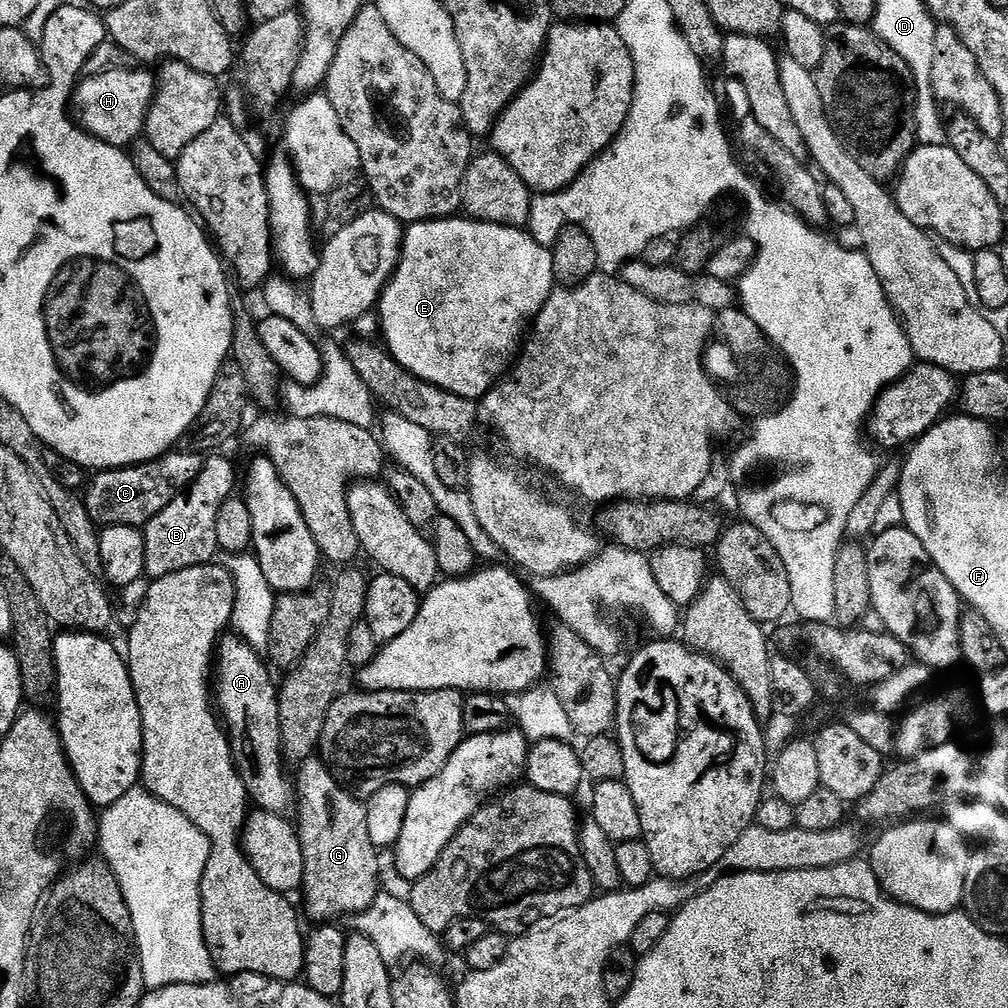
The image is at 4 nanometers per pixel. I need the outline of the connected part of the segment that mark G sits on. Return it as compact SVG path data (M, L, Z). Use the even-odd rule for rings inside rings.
M309 758L299 765L295 770L296 780L294 776L294 800L298 805L300 804L300 824L298 820L298 831L300 834L300 846L302 848L302 862L304 863L304 883L302 885L302 893L304 892L304 900L308 903L308 916L312 922L324 922L329 918L336 918L332 916L340 916L343 912L347 914L355 914L360 912L363 908L368 908L370 902L374 902L374 898L378 895L378 889L380 884L380 868L376 865L376 856L378 856L378 850L370 842L370 836L366 830L366 814L364 813L365 805L359 804L346 789L343 788L341 781L337 777L332 775L332 771L328 769L327 764L319 758Z

